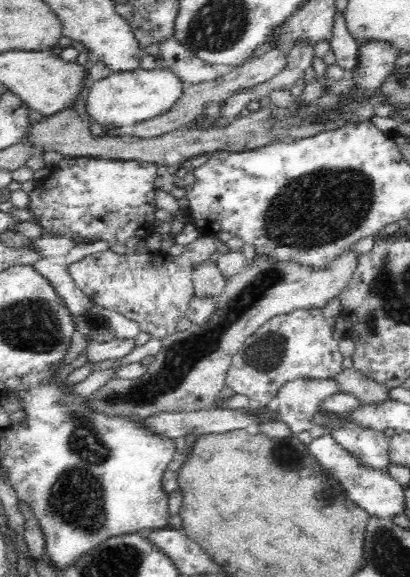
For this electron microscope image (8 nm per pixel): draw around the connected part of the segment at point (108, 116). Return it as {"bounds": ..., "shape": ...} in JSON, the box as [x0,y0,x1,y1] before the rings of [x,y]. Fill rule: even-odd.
{"bounds":[87,67,187,131],"shape":[[[157,67],[153,71],[135,69],[131,73],[111,73],[109,77],[93,83],[87,97],[87,113],[109,131],[121,129],[125,125],[135,125],[139,121],[169,113],[179,103],[179,99],[183,99],[185,91],[187,87],[183,79],[163,67]]]}

